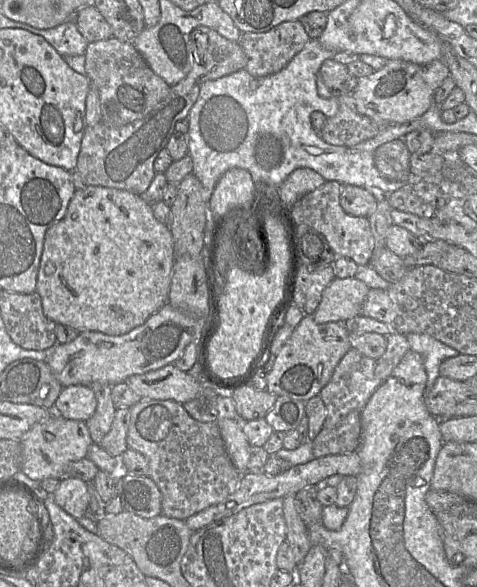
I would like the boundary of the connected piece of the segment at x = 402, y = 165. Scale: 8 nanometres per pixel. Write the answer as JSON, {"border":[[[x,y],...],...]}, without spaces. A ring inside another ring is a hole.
{"border":[[[394,139],[375,150],[375,166],[379,173],[389,180],[412,181],[410,154],[403,139]]]}

